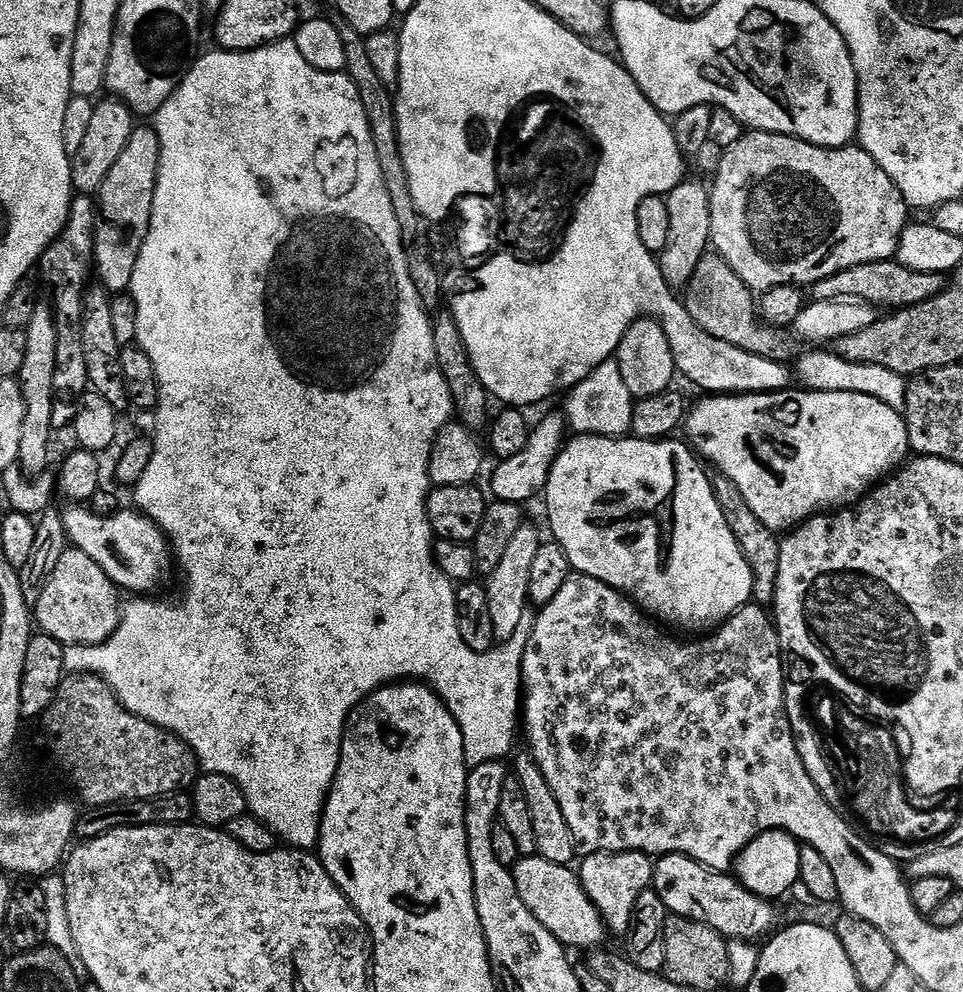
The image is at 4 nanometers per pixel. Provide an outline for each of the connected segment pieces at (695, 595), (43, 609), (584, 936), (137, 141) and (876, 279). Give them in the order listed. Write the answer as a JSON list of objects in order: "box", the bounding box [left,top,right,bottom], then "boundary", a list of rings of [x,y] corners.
[{"box":[492,415,752,634],"boundary":[[[563,415],[548,416],[540,425],[537,423],[533,427],[532,436],[526,442],[526,447],[519,454],[514,454],[514,458],[501,460],[495,465],[497,468],[492,472],[492,492],[496,500],[520,504],[525,502],[524,500],[530,499],[531,496],[538,495],[548,480],[548,496],[552,499],[552,505],[548,508],[548,524],[552,527],[551,539],[562,546],[566,558],[572,563],[573,569],[579,575],[598,578],[598,582],[606,582],[606,586],[610,586],[616,592],[623,592],[629,600],[639,605],[653,621],[659,622],[661,625],[669,624],[669,626],[664,625],[669,629],[685,628],[686,631],[692,632],[688,634],[704,634],[715,629],[723,624],[729,616],[735,614],[742,605],[752,600],[750,566],[718,506],[718,498],[712,489],[709,473],[704,473],[703,466],[705,467],[705,465],[701,463],[697,453],[687,443],[681,442],[679,444],[676,438],[637,440],[615,436],[581,436],[576,434],[571,437],[573,440],[560,452],[560,443],[564,440],[564,432],[566,433],[566,421]]]},{"box":[34,547,122,644],"boundary":[[[69,547],[62,554],[54,572],[46,582],[46,588],[34,607],[34,624],[43,635],[54,638],[60,644],[104,644],[118,630],[122,611],[121,593],[116,583],[82,550]]]},{"box":[512,856,606,950],"boundary":[[[521,856],[512,868],[514,886],[518,886],[518,898],[526,905],[526,910],[554,934],[561,944],[583,950],[596,950],[606,937],[604,919],[598,914],[594,902],[586,894],[579,875],[569,865],[546,862],[541,856]]]},{"box":[94,126,160,294],"boundary":[[[140,126],[133,127],[130,134],[130,142],[126,142],[126,150],[122,150],[122,155],[118,157],[118,162],[114,162],[110,174],[106,174],[106,182],[102,182],[98,193],[98,216],[102,221],[102,226],[96,229],[96,258],[94,261],[94,272],[98,277],[100,275],[99,283],[107,288],[109,293],[124,294],[131,289],[132,279],[134,278],[134,266],[138,266],[138,254],[142,250],[142,242],[146,242],[146,234],[150,230],[150,218],[154,210],[154,190],[158,186],[158,166],[160,165],[160,143],[158,142],[158,134],[155,127],[148,126],[148,128],[140,128]]]},{"box":[810,260,946,310],"boundary":[[[879,260],[866,262],[862,266],[850,266],[850,270],[842,270],[830,278],[822,278],[810,288],[811,302],[834,302],[835,300],[865,300],[868,304],[883,310],[899,310],[918,306],[938,293],[944,291],[946,280],[941,273],[910,270],[902,266],[900,261]]]}]

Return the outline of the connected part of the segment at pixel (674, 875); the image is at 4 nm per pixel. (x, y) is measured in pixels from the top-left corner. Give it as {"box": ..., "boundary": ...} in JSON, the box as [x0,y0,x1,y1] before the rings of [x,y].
{"box":[652,854,777,942],"boundary":[[[666,854],[659,857],[652,866],[652,888],[660,895],[662,902],[666,902],[671,915],[690,918],[694,922],[702,922],[729,941],[756,942],[759,941],[759,936],[767,937],[777,927],[776,912],[772,909],[775,908],[773,901],[764,900],[761,896],[755,896],[753,892],[743,888],[735,875],[728,872],[715,872],[713,868],[700,864],[686,854]]]}

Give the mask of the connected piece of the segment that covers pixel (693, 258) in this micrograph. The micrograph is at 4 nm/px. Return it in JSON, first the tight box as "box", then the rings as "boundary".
{"box":[658,178,710,290],"boundary":[[[686,178],[668,192],[666,199],[670,206],[670,239],[666,242],[666,250],[658,253],[658,259],[662,278],[666,278],[673,290],[684,290],[690,278],[694,278],[698,262],[702,262],[710,248],[710,188],[705,181],[703,184],[700,180]]]}

